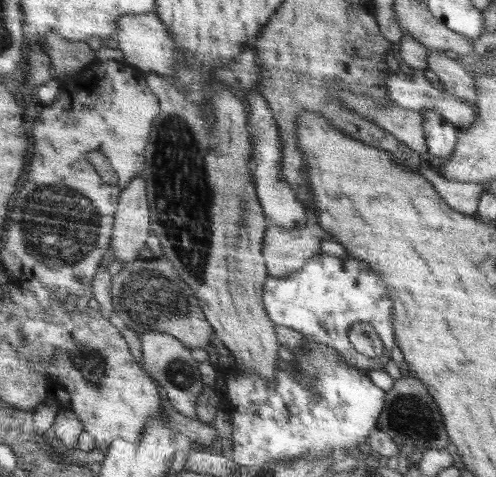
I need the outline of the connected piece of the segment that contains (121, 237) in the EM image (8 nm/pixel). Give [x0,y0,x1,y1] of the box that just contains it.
[112,176,150,268]

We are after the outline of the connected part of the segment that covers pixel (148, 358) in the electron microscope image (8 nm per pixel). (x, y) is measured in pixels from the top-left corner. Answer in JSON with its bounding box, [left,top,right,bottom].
[139,331,204,420]

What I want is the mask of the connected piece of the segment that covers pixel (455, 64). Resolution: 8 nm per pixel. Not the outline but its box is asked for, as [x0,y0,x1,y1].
[426,52,476,101]

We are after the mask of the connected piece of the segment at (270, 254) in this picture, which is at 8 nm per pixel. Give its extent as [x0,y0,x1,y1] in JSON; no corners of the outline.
[262,222,329,278]

